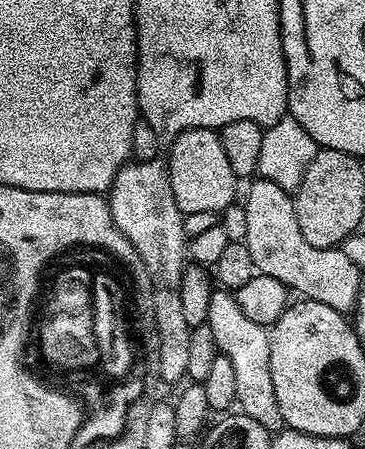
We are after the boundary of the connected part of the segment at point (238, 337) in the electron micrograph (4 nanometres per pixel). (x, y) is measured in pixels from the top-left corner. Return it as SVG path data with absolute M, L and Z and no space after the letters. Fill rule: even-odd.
M223 288L215 289L211 293L208 300L208 320L206 325L212 328L212 336L218 345L218 352L226 354L228 359L232 360L233 371L236 372L237 409L243 414L252 416L252 420L256 420L256 424L264 424L264 428L268 431L277 432L283 429L284 423L280 412L280 404L276 404L276 388L272 388L270 336L267 327L256 324L253 320L248 320L248 316L244 316L240 304L236 304L233 293Z

